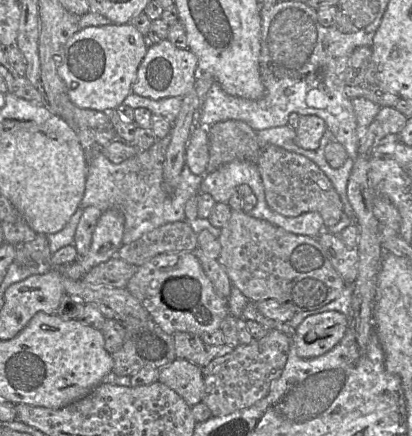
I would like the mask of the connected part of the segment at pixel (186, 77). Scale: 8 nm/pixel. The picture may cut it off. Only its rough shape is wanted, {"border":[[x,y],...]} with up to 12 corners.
{"border":[[168,39],[147,49],[132,92],[153,100],[195,88],[198,60]]}

